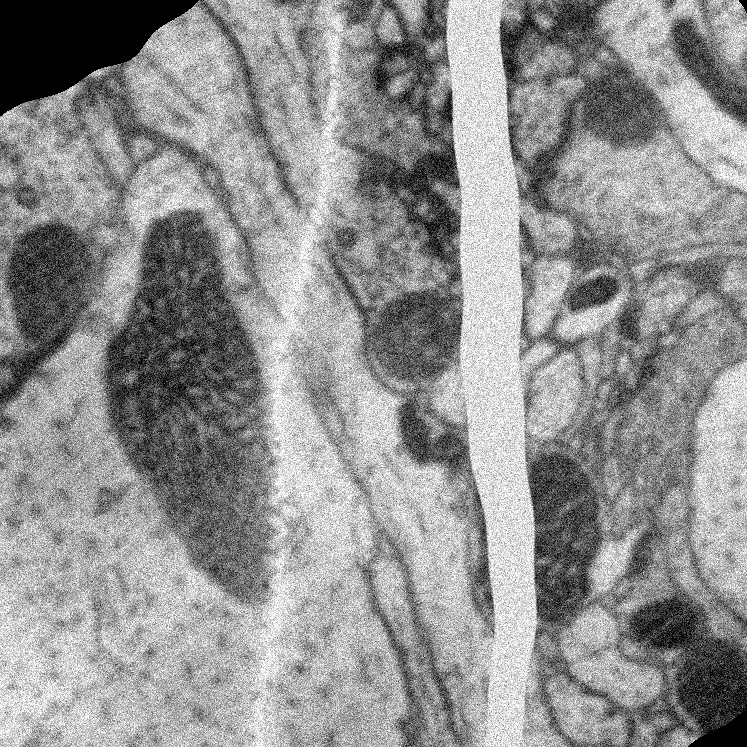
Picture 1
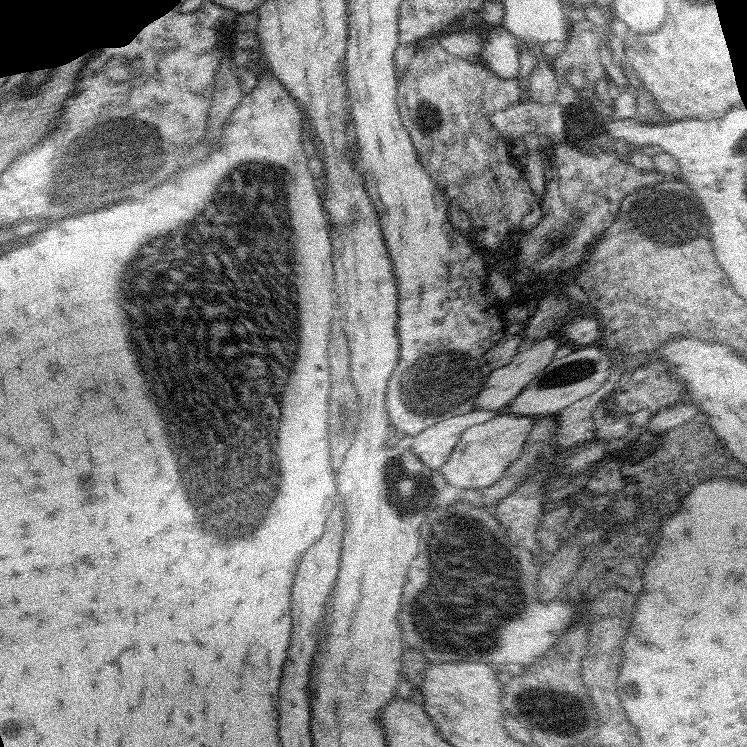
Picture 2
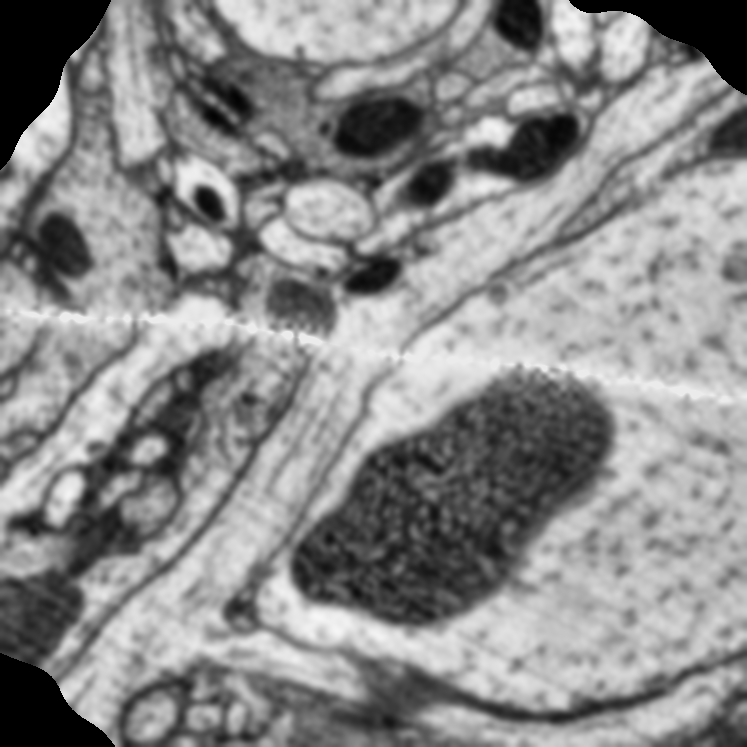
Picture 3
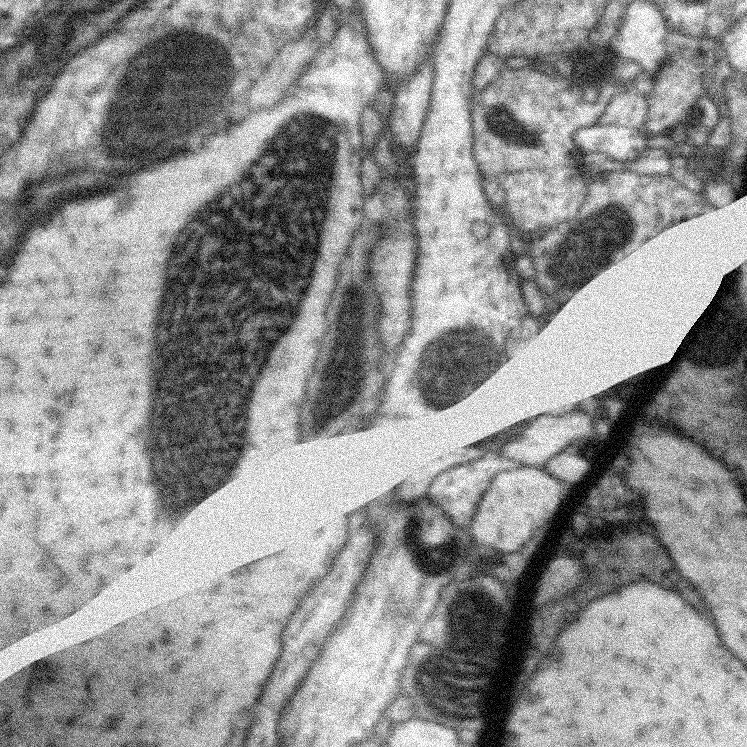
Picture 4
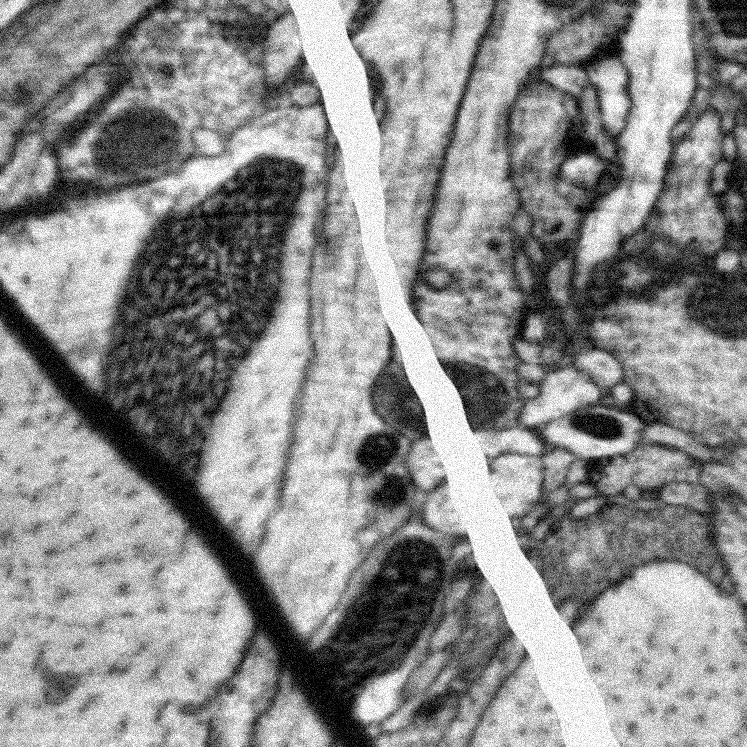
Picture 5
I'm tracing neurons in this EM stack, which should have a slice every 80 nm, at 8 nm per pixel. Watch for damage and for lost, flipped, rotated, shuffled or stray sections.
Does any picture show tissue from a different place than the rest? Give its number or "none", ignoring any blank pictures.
none

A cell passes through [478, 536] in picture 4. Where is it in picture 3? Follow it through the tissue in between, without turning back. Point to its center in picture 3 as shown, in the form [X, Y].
[317, 206]

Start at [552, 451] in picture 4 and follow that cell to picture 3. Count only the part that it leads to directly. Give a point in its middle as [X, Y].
[195, 247]

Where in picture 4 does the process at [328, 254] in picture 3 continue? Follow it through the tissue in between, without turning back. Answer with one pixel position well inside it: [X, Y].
[458, 492]

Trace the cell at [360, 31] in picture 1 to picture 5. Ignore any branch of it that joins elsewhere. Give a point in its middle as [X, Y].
[600, 142]

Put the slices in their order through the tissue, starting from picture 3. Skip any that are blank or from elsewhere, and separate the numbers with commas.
3, 5, 1, 2, 4

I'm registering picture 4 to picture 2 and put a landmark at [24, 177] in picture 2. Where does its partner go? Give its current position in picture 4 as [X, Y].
[86, 91]

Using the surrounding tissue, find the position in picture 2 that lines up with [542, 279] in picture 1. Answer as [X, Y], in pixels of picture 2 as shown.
[528, 355]

